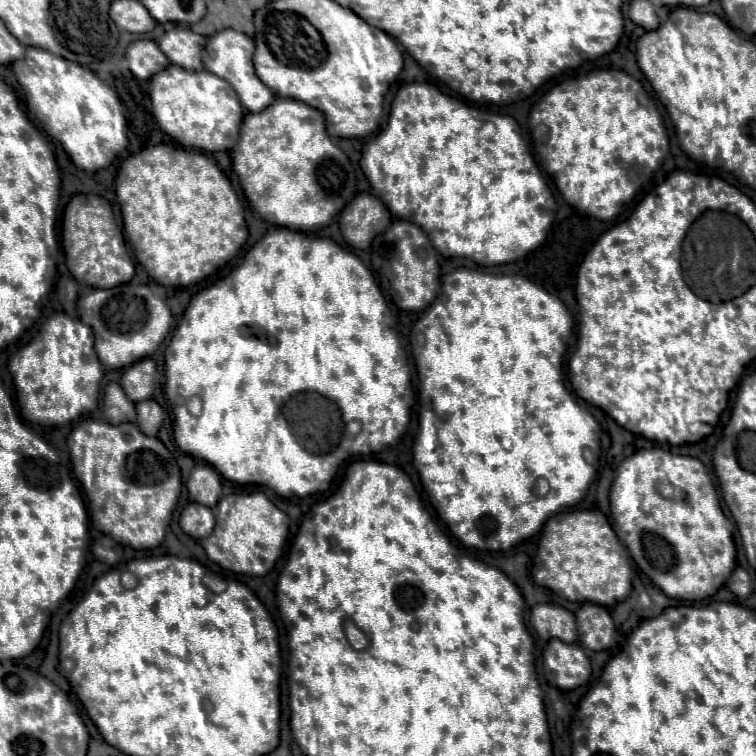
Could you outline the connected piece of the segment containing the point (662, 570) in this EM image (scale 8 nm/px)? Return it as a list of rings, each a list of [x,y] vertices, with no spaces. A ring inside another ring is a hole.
[[[659,447],[641,449],[621,463],[617,477],[611,485],[609,501],[611,515],[615,521],[615,533],[627,545],[639,569],[645,575],[649,575],[651,581],[667,597],[683,601],[703,601],[715,595],[717,589],[727,581],[727,577],[735,569],[733,525],[727,517],[723,517],[717,491],[707,475],[705,465],[699,459],[673,455],[671,451]],[[674,487],[681,489],[685,497],[676,499]]]

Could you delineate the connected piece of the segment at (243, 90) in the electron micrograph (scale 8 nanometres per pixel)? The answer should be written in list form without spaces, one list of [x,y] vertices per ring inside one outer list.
[[[235,29],[217,31],[215,35],[211,35],[207,39],[207,45],[203,49],[203,65],[205,65],[205,69],[211,71],[211,73],[215,73],[217,77],[223,77],[225,81],[229,81],[231,87],[235,89],[235,93],[239,95],[241,105],[247,111],[265,109],[275,99],[275,95],[267,89],[267,85],[263,85],[263,81],[259,81],[259,77],[255,73],[255,67],[253,67],[253,51],[255,51],[253,39],[247,37],[245,33],[235,31]]]

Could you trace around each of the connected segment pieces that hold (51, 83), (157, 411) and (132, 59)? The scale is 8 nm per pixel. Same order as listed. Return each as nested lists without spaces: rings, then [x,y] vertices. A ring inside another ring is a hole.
[[[27,47],[25,57],[13,63],[15,77],[27,95],[27,107],[57,139],[73,163],[85,171],[97,171],[115,159],[128,145],[128,125],[117,93],[91,69],[67,61],[45,49]]]
[[[155,399],[137,403],[137,427],[147,435],[157,435],[163,423],[163,409]]]
[[[151,39],[133,41],[125,53],[129,61],[129,69],[137,79],[149,79],[155,73],[163,71],[169,65],[169,59],[159,49],[159,45]]]

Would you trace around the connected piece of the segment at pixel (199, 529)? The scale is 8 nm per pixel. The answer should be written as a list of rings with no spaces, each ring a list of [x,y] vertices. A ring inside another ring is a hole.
[[[189,503],[183,511],[181,511],[181,519],[179,519],[181,529],[191,535],[193,539],[201,539],[211,535],[215,519],[209,507],[199,505],[199,503]]]

